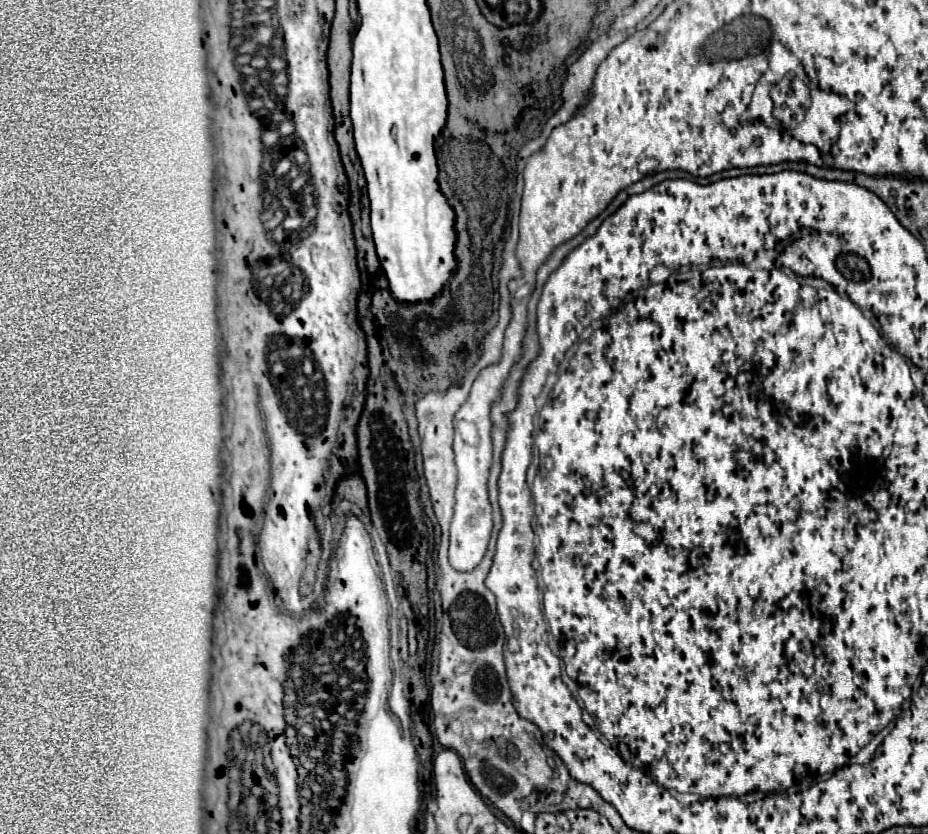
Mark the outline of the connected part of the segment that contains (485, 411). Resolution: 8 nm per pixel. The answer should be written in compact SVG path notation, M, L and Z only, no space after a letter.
M522 297L518 301L512 299L512 319L504 331L502 359L498 363L484 367L478 373L466 403L454 415L454 431L456 431L454 455L456 455L456 467L458 467L458 485L456 485L454 519L450 525L450 565L456 571L472 571L482 561L488 547L490 533L492 533L492 507L488 501L488 487L486 487L490 461L492 461L490 405L498 397L500 387L504 379L508 377L512 363L520 355L520 343L522 343L524 325L526 325L526 305L528 305L528 297Z

